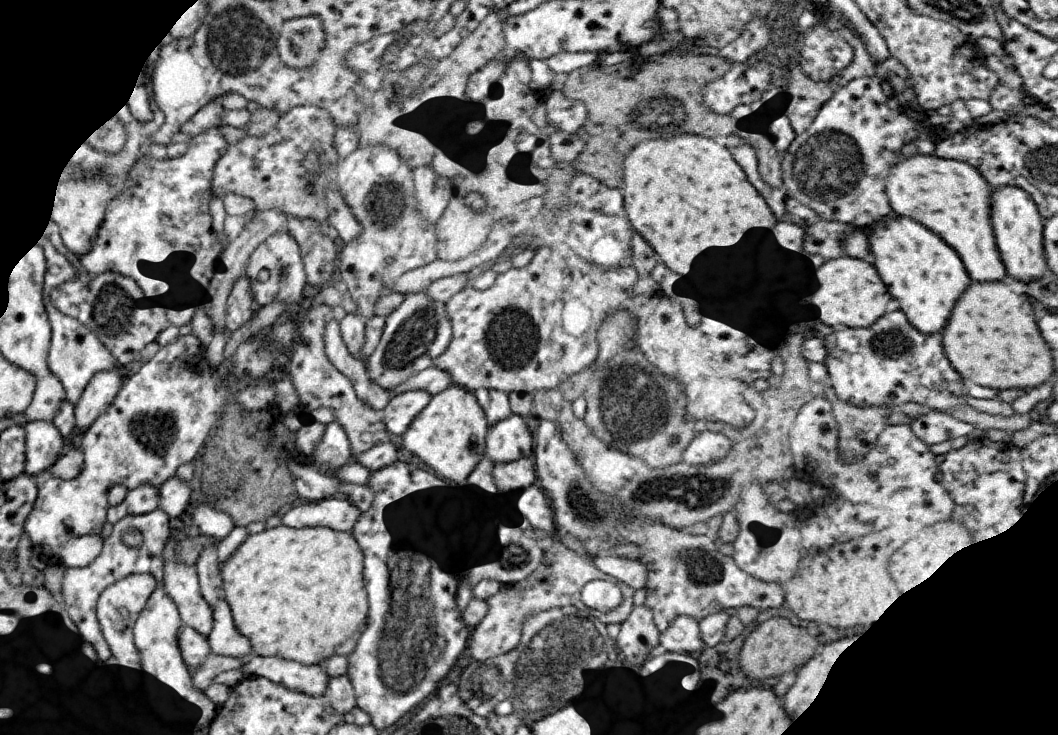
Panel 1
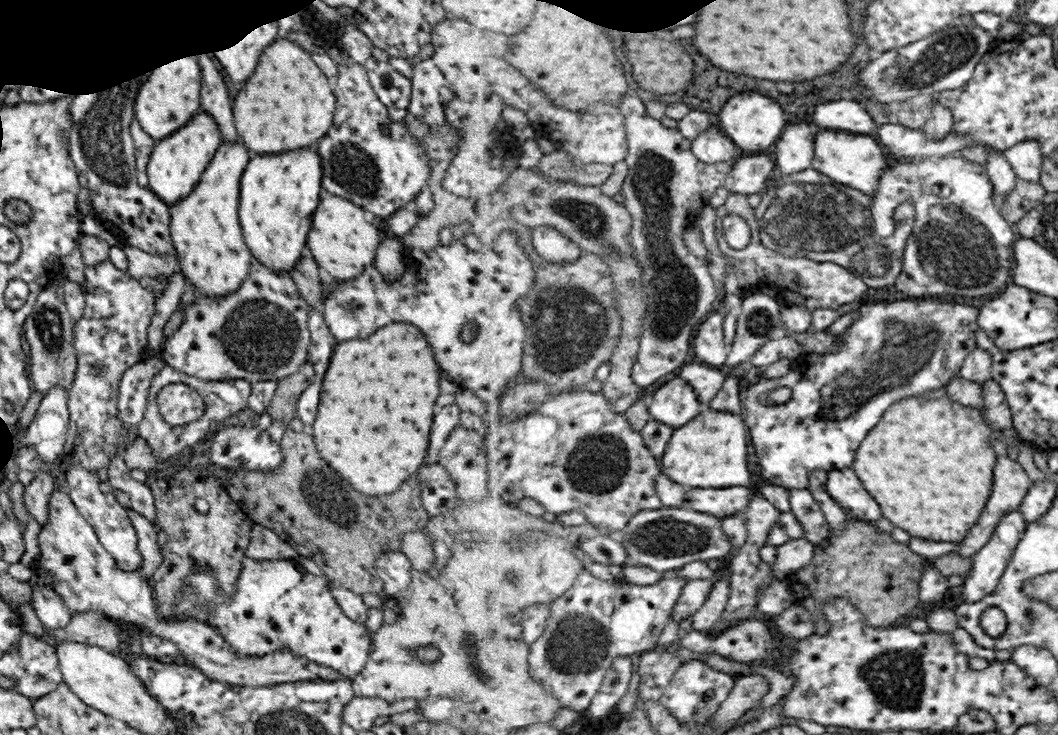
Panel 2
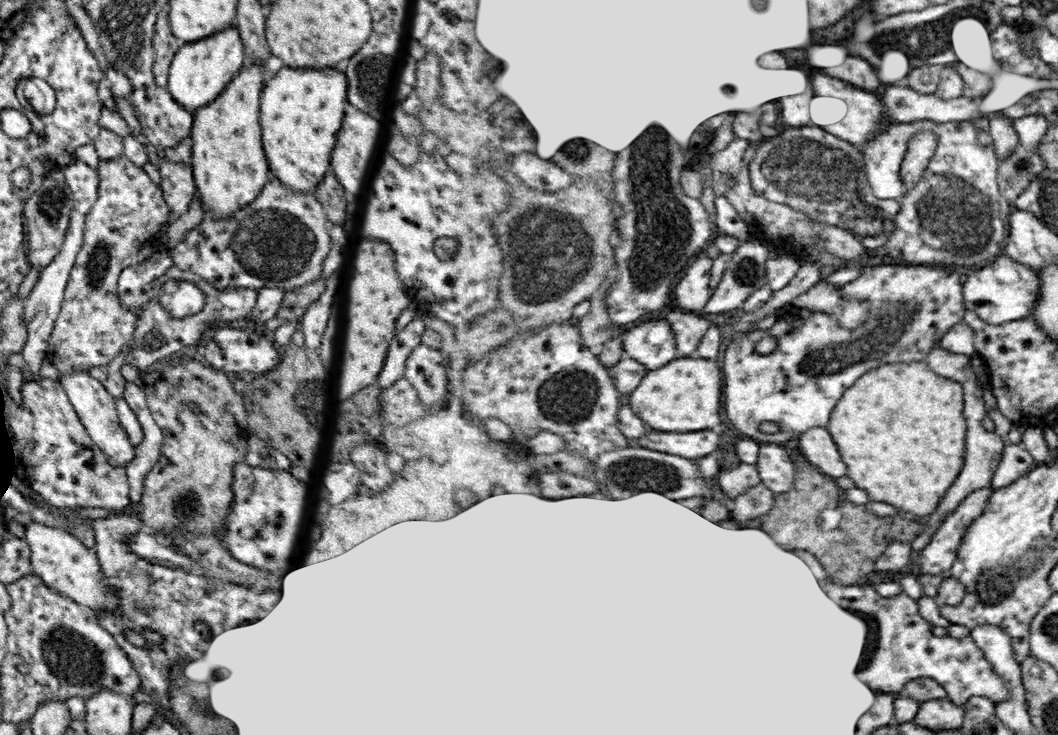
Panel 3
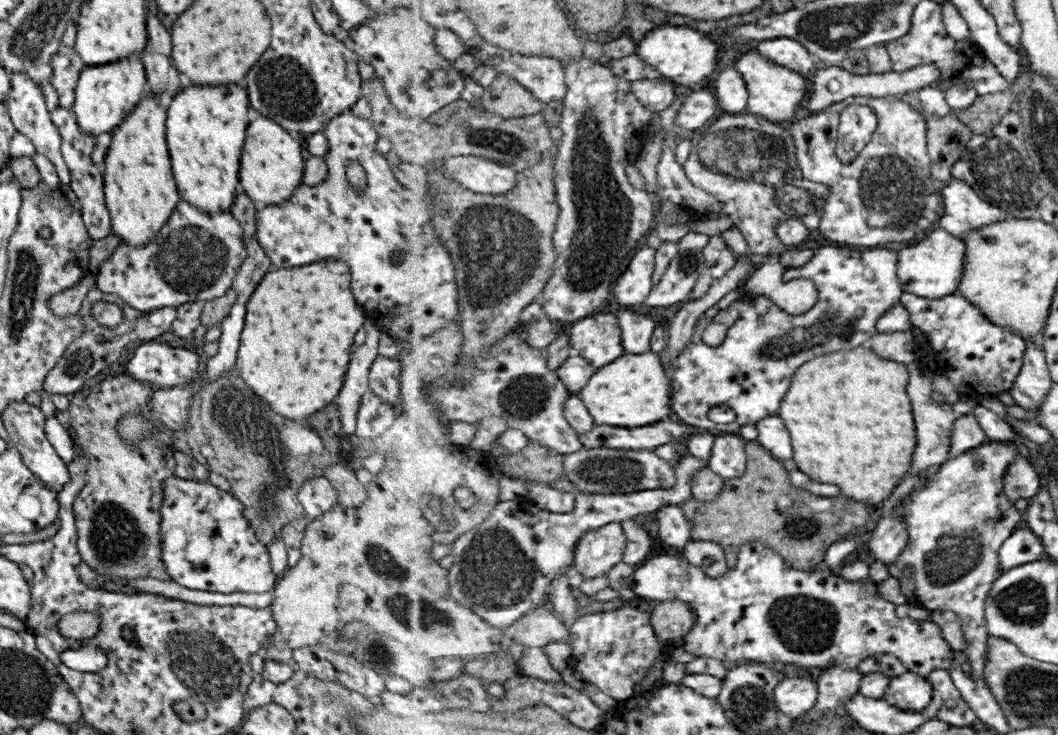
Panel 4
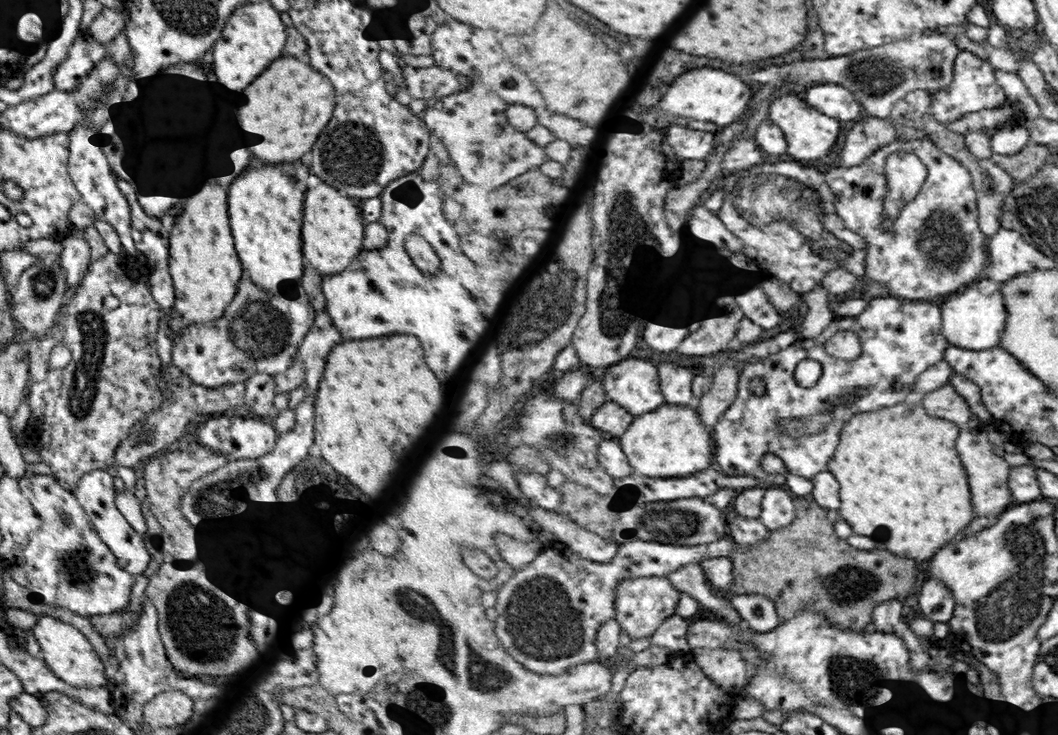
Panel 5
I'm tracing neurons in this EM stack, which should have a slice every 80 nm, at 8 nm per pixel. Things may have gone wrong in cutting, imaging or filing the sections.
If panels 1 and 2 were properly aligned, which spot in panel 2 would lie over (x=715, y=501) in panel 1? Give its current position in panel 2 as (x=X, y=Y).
(x=588, y=205)

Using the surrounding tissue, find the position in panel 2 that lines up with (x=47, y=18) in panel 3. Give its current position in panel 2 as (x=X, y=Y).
(x=23, y=133)

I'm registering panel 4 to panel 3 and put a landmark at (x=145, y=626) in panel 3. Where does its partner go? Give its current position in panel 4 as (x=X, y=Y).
(x=84, y=647)

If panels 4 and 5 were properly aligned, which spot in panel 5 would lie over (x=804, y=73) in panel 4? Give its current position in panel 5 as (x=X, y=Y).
(x=844, y=122)

